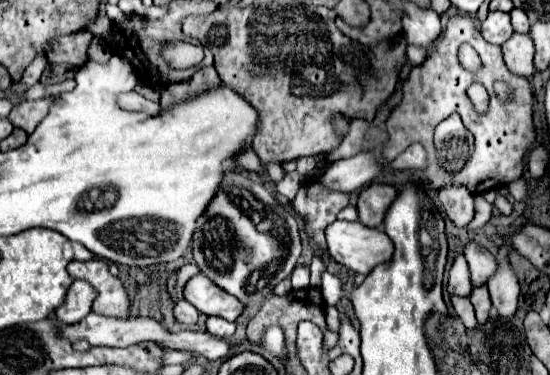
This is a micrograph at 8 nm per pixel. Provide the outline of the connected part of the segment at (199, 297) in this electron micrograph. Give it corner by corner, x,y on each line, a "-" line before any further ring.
198,274
188,280
184,288
184,298
194,304
198,312
206,316
220,316
228,322
234,322
244,310
244,304
236,296
218,288
204,274

